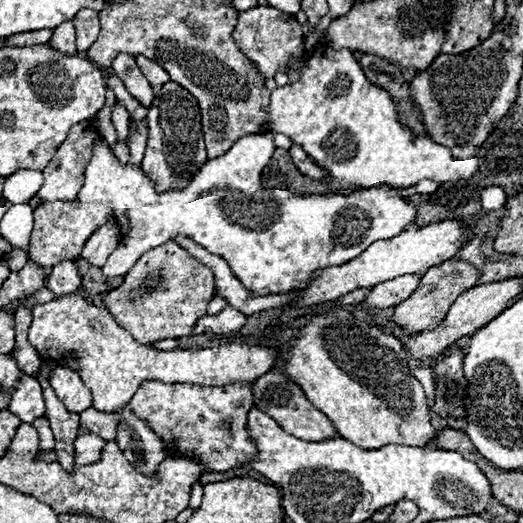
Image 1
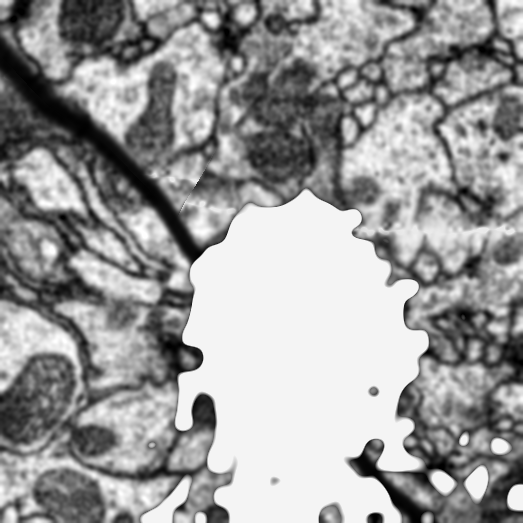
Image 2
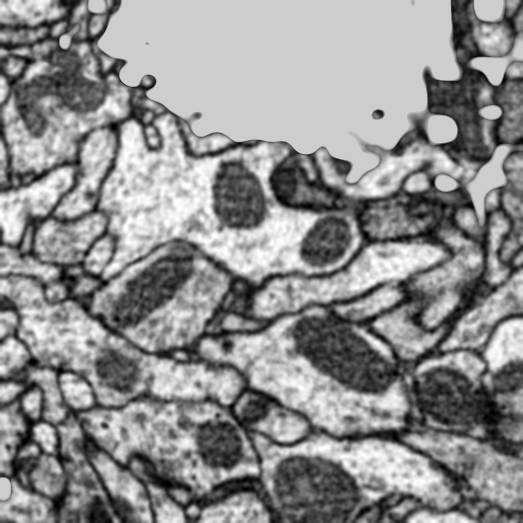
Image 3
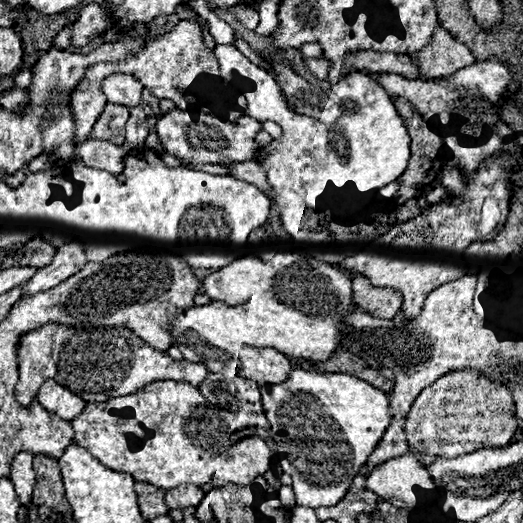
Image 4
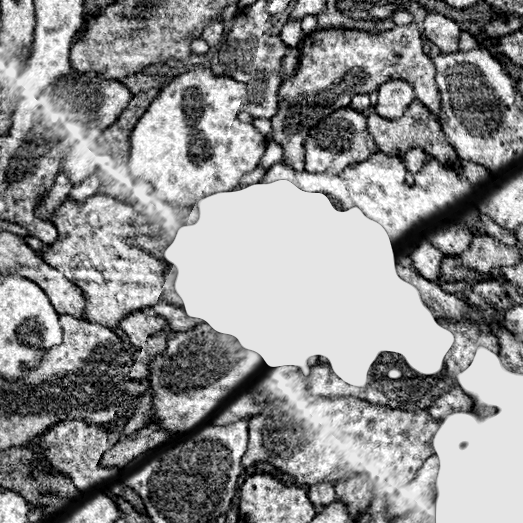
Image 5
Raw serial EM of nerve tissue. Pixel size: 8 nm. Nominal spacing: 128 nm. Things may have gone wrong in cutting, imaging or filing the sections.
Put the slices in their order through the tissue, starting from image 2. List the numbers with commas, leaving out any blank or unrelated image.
2, 1, 3, 5, 4

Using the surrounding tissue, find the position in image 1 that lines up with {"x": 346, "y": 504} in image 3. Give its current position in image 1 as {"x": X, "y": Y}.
{"x": 355, "y": 503}

